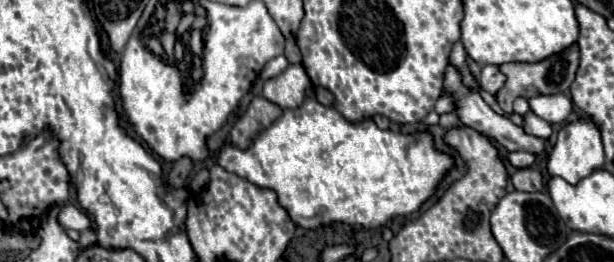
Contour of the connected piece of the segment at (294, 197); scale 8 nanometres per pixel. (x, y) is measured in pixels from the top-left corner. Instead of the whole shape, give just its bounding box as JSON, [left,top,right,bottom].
[217,98,453,230]

